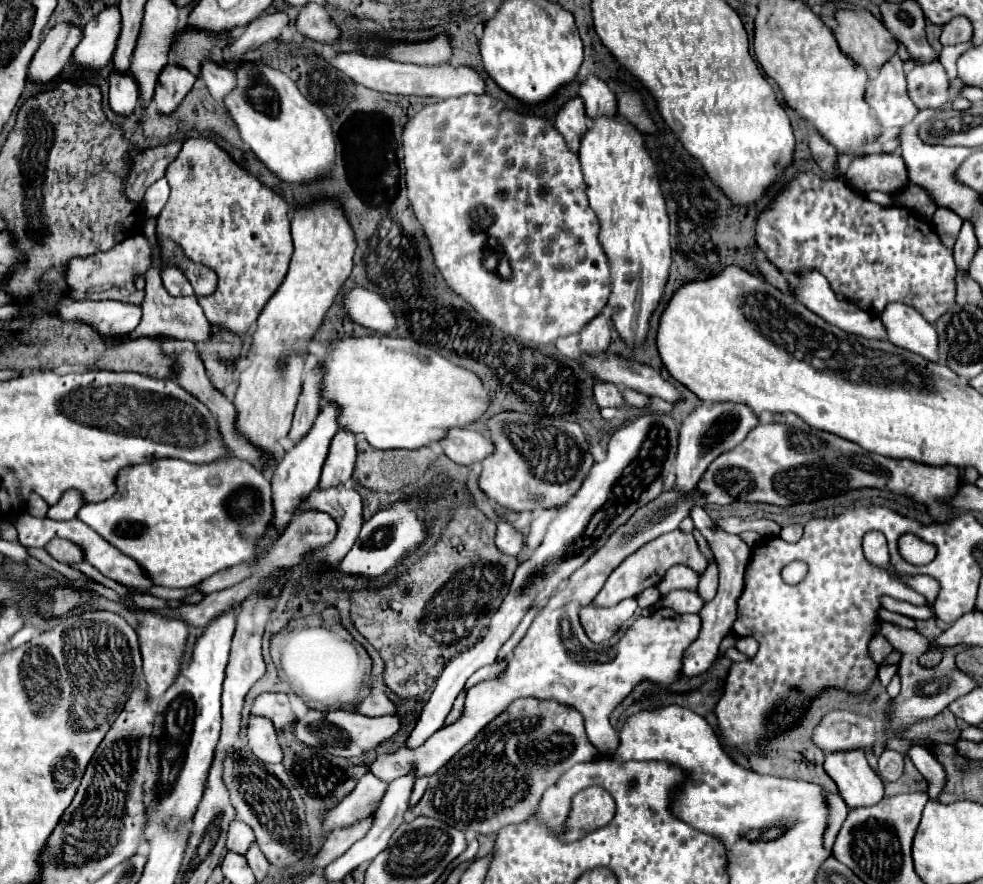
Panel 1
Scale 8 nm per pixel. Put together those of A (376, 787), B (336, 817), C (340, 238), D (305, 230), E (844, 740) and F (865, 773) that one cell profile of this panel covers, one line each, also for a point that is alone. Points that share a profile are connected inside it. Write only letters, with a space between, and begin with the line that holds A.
A B
C D
E
F

